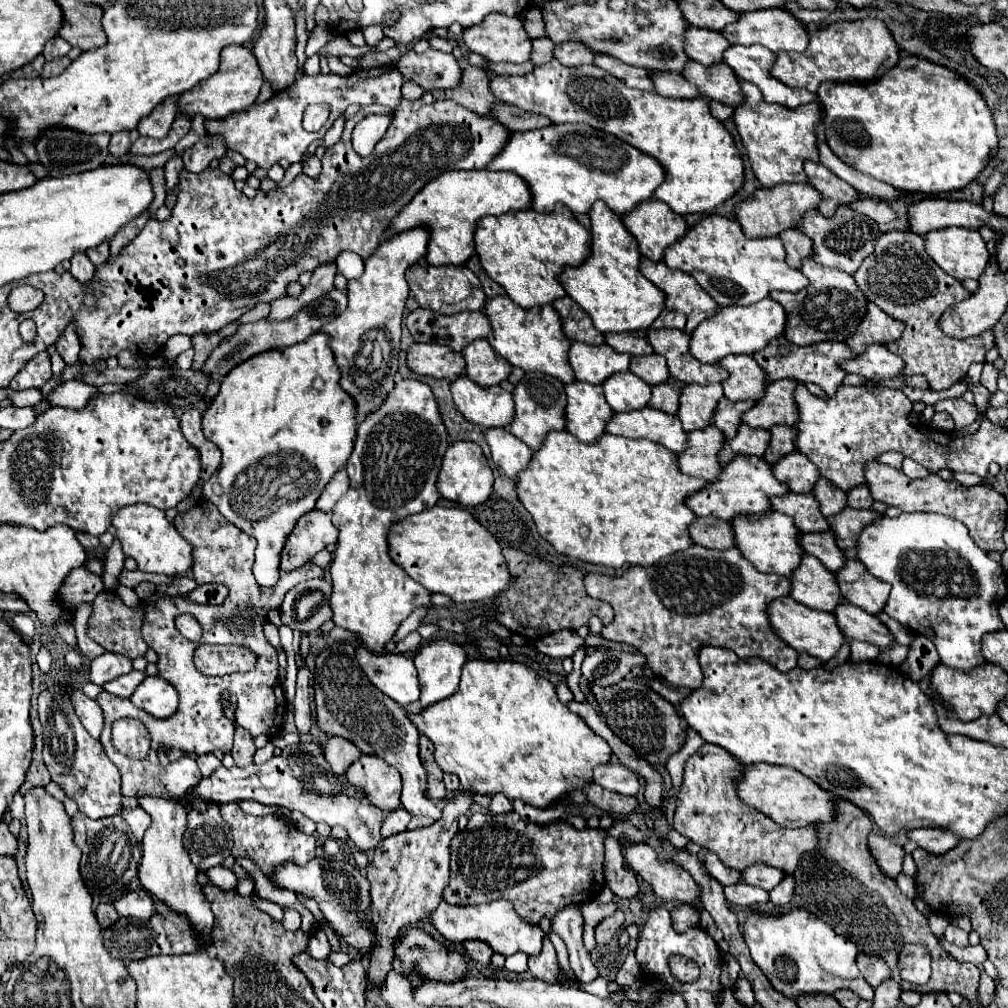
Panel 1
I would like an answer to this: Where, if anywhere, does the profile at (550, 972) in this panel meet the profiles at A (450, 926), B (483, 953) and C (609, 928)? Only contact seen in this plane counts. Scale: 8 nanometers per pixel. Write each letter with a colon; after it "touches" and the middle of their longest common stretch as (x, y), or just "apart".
A: touches (540, 949)
B: apart
C: apart

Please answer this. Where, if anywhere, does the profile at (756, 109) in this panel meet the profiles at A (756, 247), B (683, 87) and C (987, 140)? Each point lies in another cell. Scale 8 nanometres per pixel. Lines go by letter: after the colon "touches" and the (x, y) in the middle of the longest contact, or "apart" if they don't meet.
A: apart
B: apart
C: touches (822, 109)

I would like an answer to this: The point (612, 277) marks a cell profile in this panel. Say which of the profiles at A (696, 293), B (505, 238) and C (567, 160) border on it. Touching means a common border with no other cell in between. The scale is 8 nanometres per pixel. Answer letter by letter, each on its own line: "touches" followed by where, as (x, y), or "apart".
A: touches (657, 287)
B: touches (575, 266)
C: touches (607, 207)

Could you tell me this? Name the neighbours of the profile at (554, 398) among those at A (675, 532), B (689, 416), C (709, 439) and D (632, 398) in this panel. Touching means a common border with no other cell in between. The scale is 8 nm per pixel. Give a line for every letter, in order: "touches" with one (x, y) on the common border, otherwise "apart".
A: touches (546, 437)
B: apart
C: apart
D: apart

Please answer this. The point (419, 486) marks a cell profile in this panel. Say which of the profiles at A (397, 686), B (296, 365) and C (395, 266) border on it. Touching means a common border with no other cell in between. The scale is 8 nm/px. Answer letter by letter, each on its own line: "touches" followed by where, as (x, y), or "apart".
A: touches (370, 649)
B: touches (353, 445)
C: touches (380, 405)

